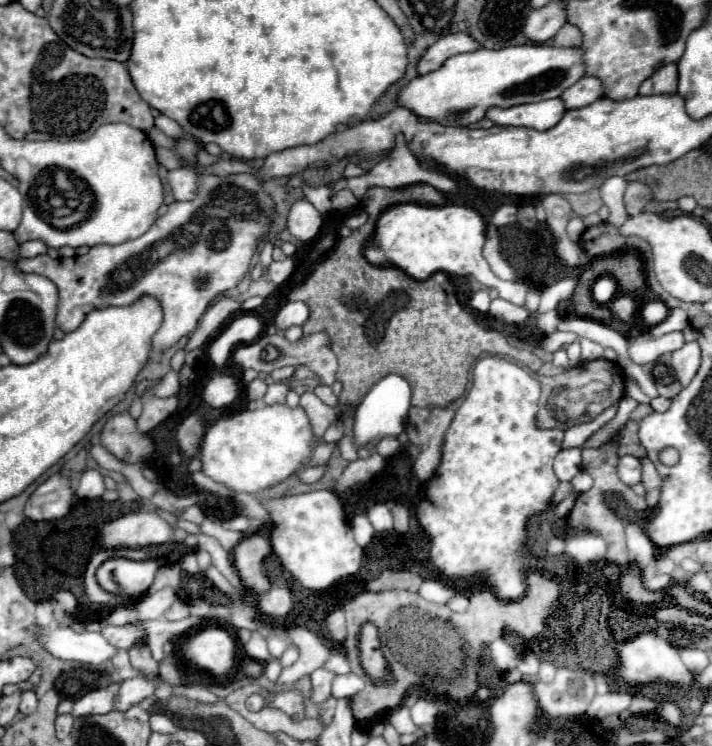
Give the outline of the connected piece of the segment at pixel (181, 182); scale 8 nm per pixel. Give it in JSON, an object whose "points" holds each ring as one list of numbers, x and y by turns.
{"points":[[175,169,169,171,169,185,173,189,175,201,191,201,195,197,195,189,199,189,199,175,191,169]]}

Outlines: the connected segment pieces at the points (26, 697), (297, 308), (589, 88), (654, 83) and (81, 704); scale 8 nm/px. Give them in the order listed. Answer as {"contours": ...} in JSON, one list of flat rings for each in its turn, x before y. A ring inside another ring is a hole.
{"contours":[[[33,691,23,693,19,711,21,711,23,715,31,715,31,713,35,713,35,711,37,711,37,697,35,697,35,693,33,693]],[[287,301,279,309,279,313,275,317,275,325,281,331,285,331,291,325,303,325,307,319,309,319,309,309,307,309,307,305,303,301]],[[595,77,579,79,575,85,571,85,561,95,567,109,579,109,579,107,591,105,599,97,603,97,603,83,601,79,595,79]],[[667,63,659,67,639,87,639,95,659,95,659,93,675,93,675,91,677,91,677,63]],[[111,683,107,687,99,687,99,689,93,689,91,693,85,693,81,699,75,701,71,715,83,717,83,715,109,713,115,703,115,691,119,691,119,683]]]}

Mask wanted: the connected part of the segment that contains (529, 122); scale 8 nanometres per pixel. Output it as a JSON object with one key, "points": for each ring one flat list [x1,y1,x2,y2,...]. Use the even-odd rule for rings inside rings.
{"points":[[547,99,543,103,515,105,515,107,491,107,487,111,487,119,495,125,513,125,513,127,531,127,537,131,545,131,547,127,555,127,559,119,565,115,565,107,561,99]]}

